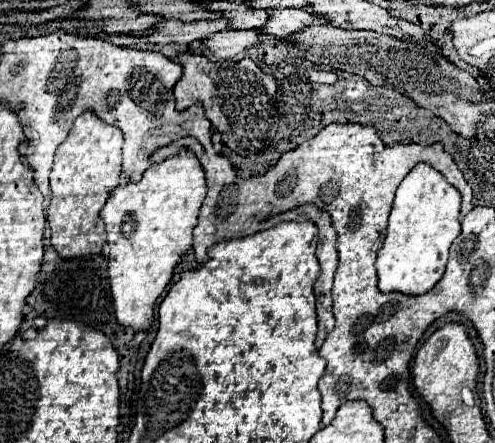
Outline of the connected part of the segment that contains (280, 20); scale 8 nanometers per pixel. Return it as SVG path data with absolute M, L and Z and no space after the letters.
M277 9L277 11L271 11L271 17L261 29L261 33L269 33L277 39L287 39L299 29L305 29L317 23L327 23L327 19L311 11L307 13L305 9Z

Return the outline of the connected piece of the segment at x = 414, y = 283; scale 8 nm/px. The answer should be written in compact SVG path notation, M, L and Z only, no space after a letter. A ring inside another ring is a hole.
M417 163L401 181L395 193L387 237L377 255L377 275L381 291L425 293L445 273L447 255L453 239L459 235L461 193L429 163Z

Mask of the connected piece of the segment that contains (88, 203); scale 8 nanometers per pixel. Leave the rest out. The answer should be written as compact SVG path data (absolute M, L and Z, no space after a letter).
M83 111L69 137L57 147L51 171L51 205L47 221L51 227L51 245L65 259L101 253L105 243L105 225L99 215L113 187L121 183L121 145L123 133L115 125L105 123L93 111Z

